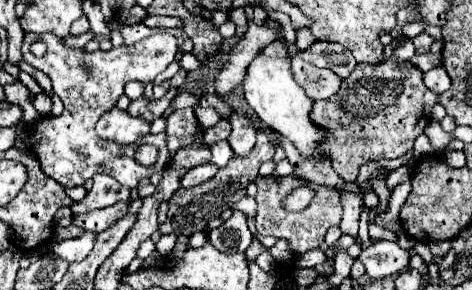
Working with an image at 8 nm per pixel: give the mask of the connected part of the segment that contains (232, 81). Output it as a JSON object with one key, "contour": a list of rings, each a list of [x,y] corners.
{"contour":[[[250,22],[248,32],[246,32],[244,38],[230,50],[228,60],[222,64],[220,74],[218,74],[216,80],[214,80],[214,90],[216,90],[216,94],[218,94],[218,96],[226,96],[226,94],[230,94],[236,86],[240,86],[242,80],[244,80],[246,68],[248,68],[248,64],[256,58],[256,54],[258,54],[264,46],[268,46],[268,44],[280,40],[280,38],[282,38],[282,34],[280,34],[278,30],[272,30],[272,28],[268,28],[268,26],[256,26],[254,22]]]}

